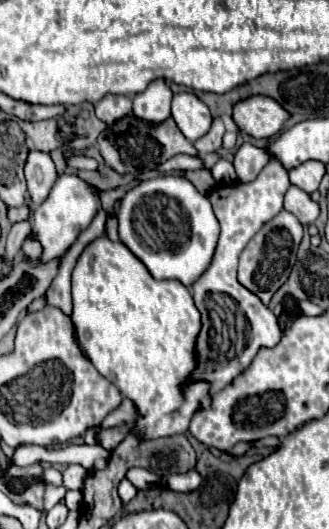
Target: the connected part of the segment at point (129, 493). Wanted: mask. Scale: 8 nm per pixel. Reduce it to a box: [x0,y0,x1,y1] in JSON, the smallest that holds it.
[118,479,138,505]

